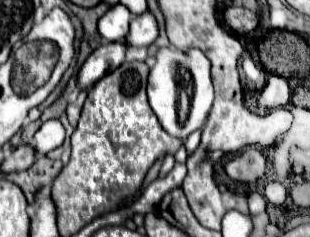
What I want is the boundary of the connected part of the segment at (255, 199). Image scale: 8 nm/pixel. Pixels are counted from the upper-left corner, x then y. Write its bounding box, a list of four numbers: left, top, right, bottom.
[248,193,266,215]

